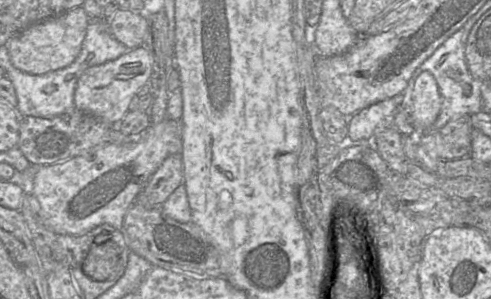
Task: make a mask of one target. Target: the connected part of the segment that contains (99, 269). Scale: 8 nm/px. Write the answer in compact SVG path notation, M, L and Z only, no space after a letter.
M111 239L93 244L82 264L83 272L96 281L108 280L114 275L120 259L120 247Z

